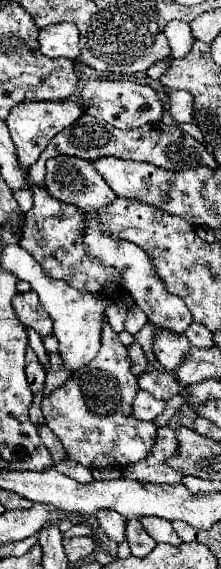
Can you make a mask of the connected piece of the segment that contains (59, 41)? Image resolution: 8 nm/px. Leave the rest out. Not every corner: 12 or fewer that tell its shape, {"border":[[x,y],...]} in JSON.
{"border":[[72,23],[40,29],[46,57],[80,55],[78,29]]}

